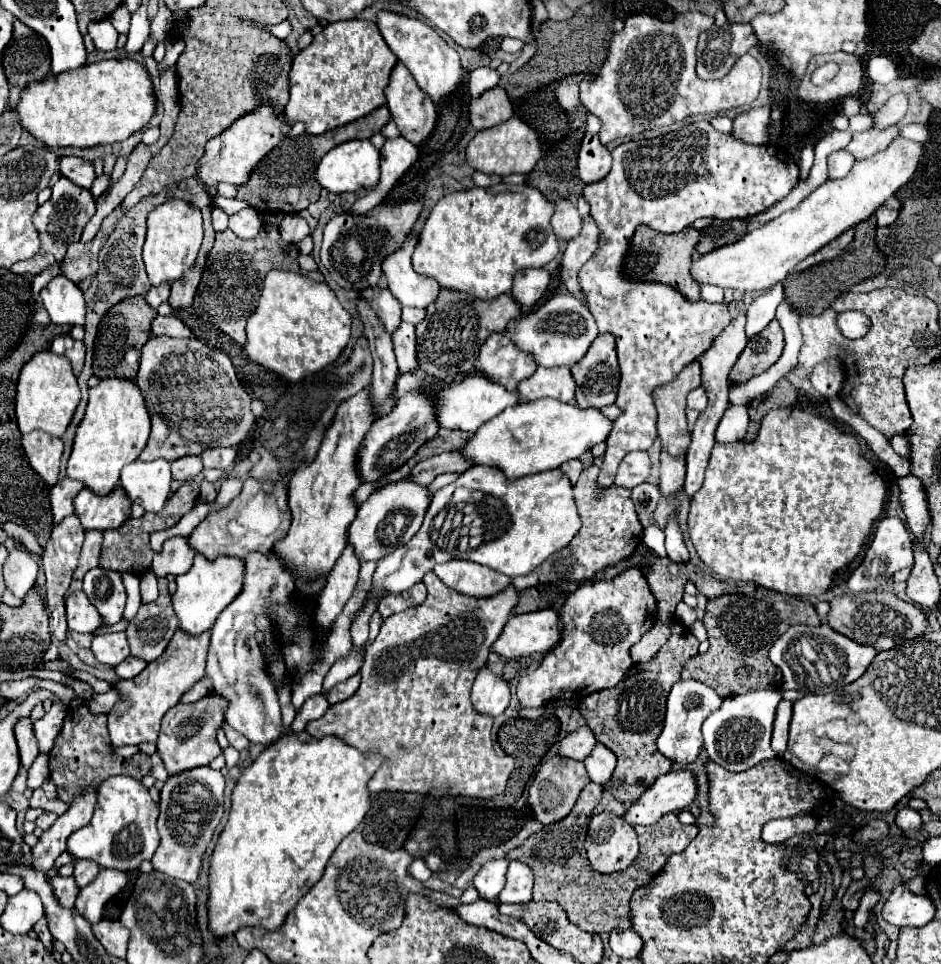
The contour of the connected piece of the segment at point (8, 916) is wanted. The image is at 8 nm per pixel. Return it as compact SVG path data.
M25 888L9 898L9 904L1 914L1 926L11 934L27 934L43 916L45 912L39 894Z

